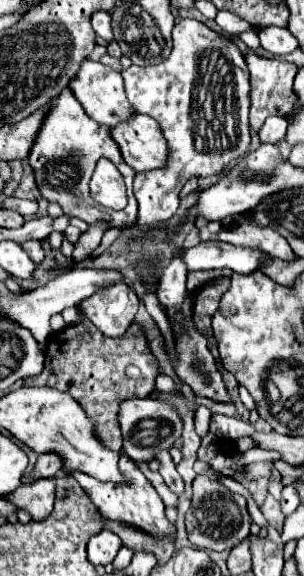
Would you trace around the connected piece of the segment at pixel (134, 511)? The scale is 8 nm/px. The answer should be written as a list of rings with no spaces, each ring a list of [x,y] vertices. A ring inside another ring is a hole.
[[[125,455],[119,457],[119,471],[123,473],[125,481],[123,483],[103,483],[91,475],[85,475],[81,471],[71,471],[69,475],[77,479],[77,483],[85,489],[85,493],[89,495],[89,499],[95,503],[95,507],[105,515],[105,517],[111,517],[115,521],[123,521],[123,523],[129,523],[129,525],[135,525],[143,531],[149,531],[157,537],[175,537],[175,525],[167,521],[165,517],[165,505],[161,501],[161,497],[157,495],[157,491],[153,489],[153,485],[149,483],[149,479],[139,471],[139,467],[127,459]]]

